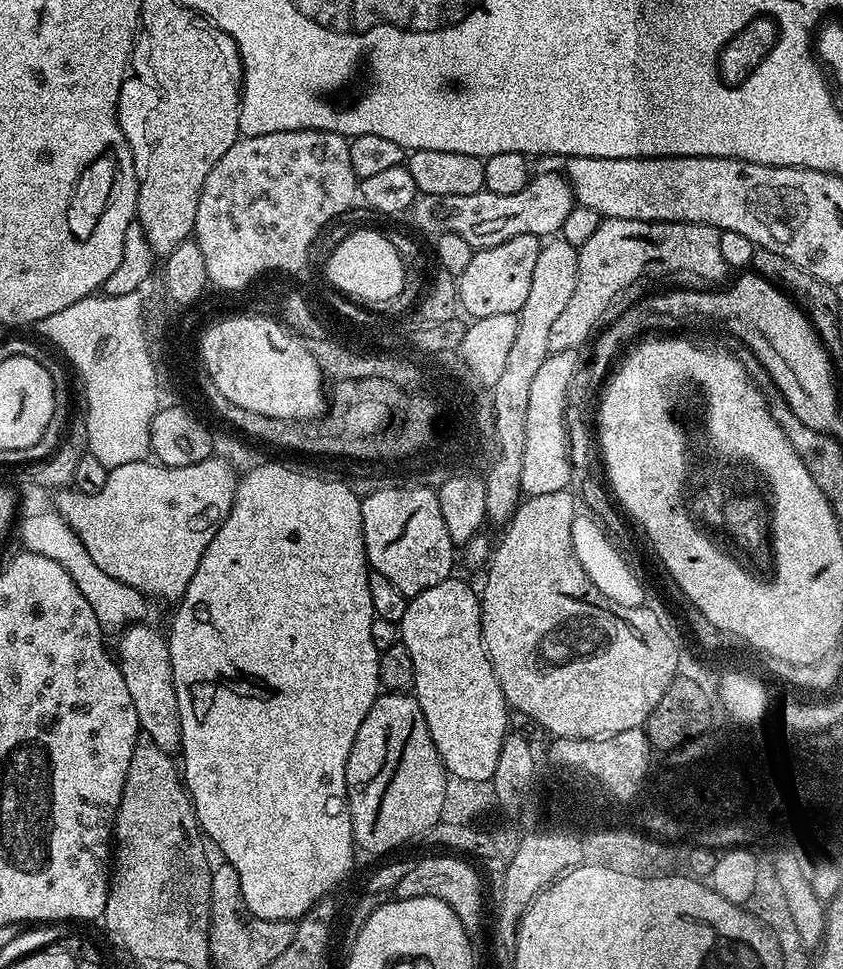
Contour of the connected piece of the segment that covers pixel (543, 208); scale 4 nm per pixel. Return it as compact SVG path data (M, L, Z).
M556 172L533 175L518 194L494 194L481 190L453 196L421 195L410 209L410 217L424 232L458 234L458 238L470 242L473 250L498 246L518 234L552 238L559 233L562 222L566 222L566 214L570 214L574 206L572 188L567 179Z

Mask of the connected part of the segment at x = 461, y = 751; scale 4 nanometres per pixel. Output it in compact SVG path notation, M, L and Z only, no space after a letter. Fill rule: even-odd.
M449 578L422 590L411 597L398 625L399 643L406 646L414 666L412 688L418 706L426 718L430 738L442 758L445 769L454 768L462 776L480 777L495 772L498 754L501 753L508 727L508 701L504 699L492 663L484 650L484 639L480 629L480 597L477 589L472 589L464 580Z

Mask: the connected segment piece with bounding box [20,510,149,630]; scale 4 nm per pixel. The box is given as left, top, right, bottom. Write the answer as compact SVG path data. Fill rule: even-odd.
M54 510L38 512L28 517L22 524L20 532L22 545L27 551L40 554L44 558L50 558L58 562L74 579L74 584L82 591L86 602L90 603L91 610L100 622L100 627L105 630L123 630L129 624L134 624L145 619L148 612L149 601L143 592L126 586L117 579L103 573L90 558L81 540L68 523Z

